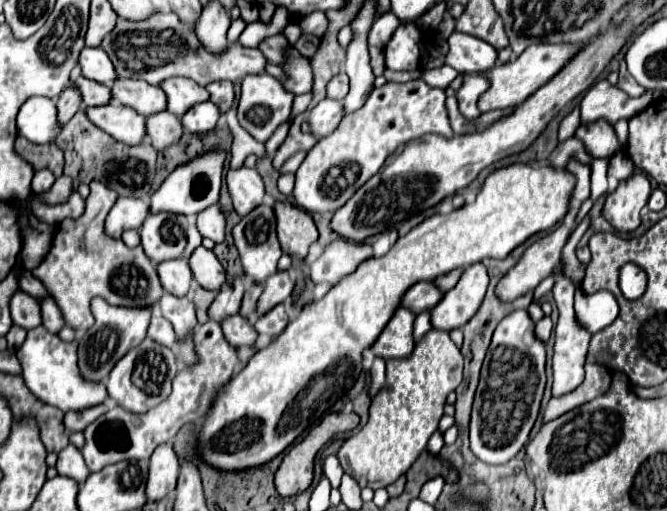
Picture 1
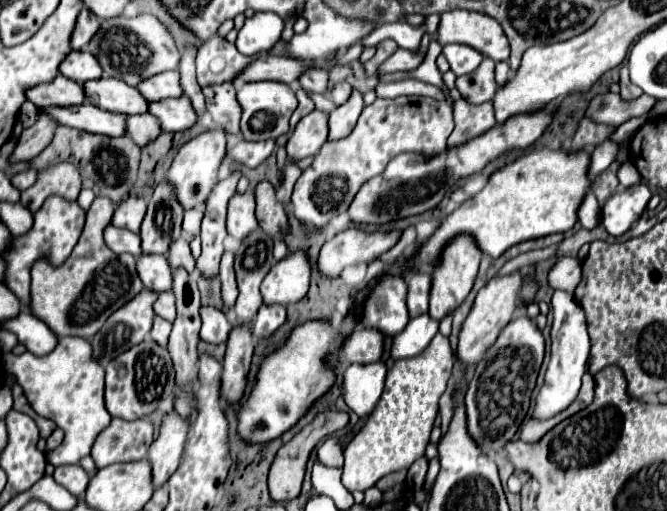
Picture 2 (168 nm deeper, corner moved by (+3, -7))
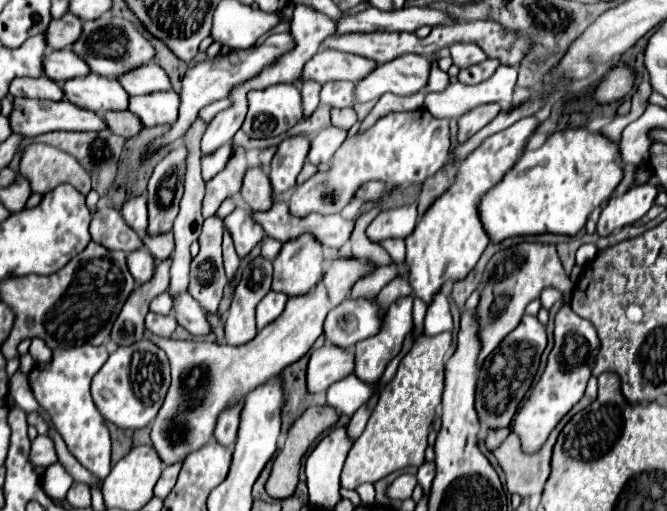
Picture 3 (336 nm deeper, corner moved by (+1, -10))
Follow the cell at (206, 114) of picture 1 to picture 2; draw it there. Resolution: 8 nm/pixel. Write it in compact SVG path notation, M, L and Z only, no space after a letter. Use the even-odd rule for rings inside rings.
M188 97L150 103L150 113L158 117L164 131L186 131L198 121Z

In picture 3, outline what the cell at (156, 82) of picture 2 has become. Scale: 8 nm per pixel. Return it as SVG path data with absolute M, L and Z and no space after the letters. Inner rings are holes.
M144 64L142 68L136 68L134 72L126 72L126 76L118 76L118 82L130 96L172 88L166 72L156 64Z

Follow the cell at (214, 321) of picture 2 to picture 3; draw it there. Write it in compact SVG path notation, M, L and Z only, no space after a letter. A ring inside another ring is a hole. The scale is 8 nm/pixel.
M188 292L182 296L172 296L172 300L174 300L172 314L180 326L184 326L190 334L210 334L204 310Z

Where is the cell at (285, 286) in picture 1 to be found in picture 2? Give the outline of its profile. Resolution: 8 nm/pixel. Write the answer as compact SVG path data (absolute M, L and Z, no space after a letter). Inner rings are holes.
M302 251L278 261L262 281L264 305L288 305L308 293L310 263Z

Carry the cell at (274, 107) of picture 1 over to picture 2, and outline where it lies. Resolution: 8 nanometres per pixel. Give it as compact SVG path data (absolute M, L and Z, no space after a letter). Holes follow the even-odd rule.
M260 81L260 83L238 83L236 85L236 97L242 107L242 135L246 141L264 141L264 139L276 139L284 133L288 133L288 121L294 109L298 107L298 99L294 95L294 89L286 83L276 81Z

